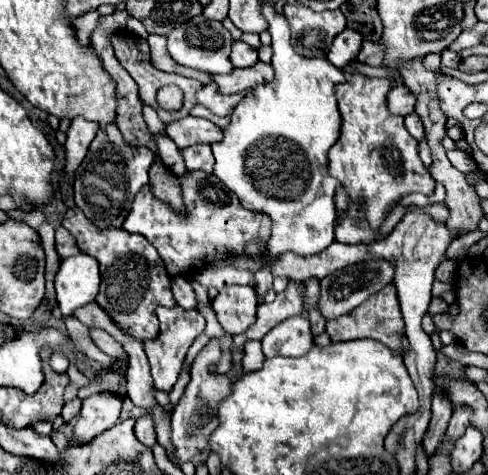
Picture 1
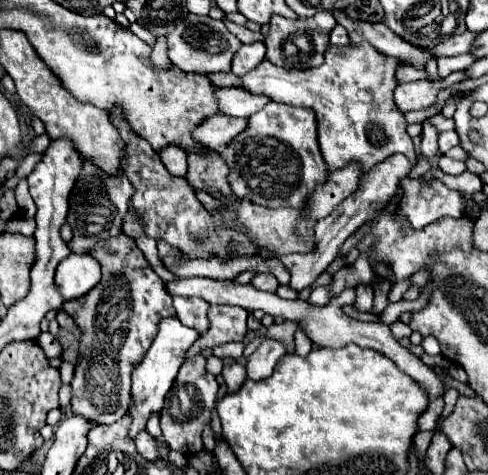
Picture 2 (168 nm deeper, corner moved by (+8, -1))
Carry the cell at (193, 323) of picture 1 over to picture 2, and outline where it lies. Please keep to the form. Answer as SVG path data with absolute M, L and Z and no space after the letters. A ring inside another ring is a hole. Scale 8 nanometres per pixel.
M168 317L166 321L162 321L158 325L158 335L156 335L152 347L148 349L146 357L142 359L140 365L136 365L136 369L132 373L132 403L130 403L130 409L128 409L128 415L132 417L130 431L128 431L130 439L134 439L140 431L146 429L146 423L148 423L152 413L160 413L162 411L166 393L170 391L170 387L172 387L172 383L174 383L176 375L178 375L178 369L184 363L186 351L190 349L190 345L196 339L198 339L196 331L188 329L186 325L182 325L174 317Z

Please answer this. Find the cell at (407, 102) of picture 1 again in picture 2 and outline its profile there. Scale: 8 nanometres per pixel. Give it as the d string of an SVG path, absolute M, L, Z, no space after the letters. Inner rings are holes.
M454 71L444 79L438 79L436 83L430 81L414 81L414 83L400 83L394 91L394 101L402 113L426 109L432 103L436 103L438 91L446 89L458 81L464 81L466 75L462 71Z

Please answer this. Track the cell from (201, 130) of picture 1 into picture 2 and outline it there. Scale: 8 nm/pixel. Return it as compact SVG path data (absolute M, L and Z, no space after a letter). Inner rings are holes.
M214 115L206 119L198 129L194 129L192 137L202 143L204 147L210 147L214 151L226 147L232 137L238 137L248 127L248 119L228 117L228 115Z

